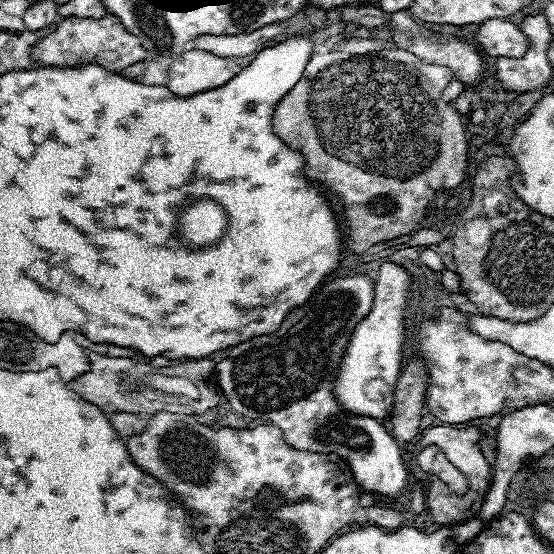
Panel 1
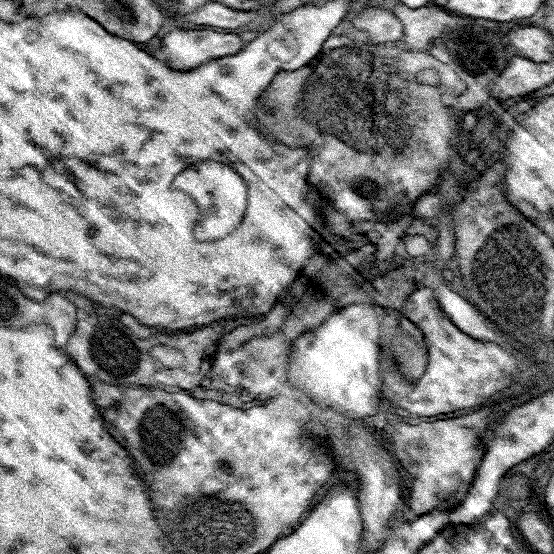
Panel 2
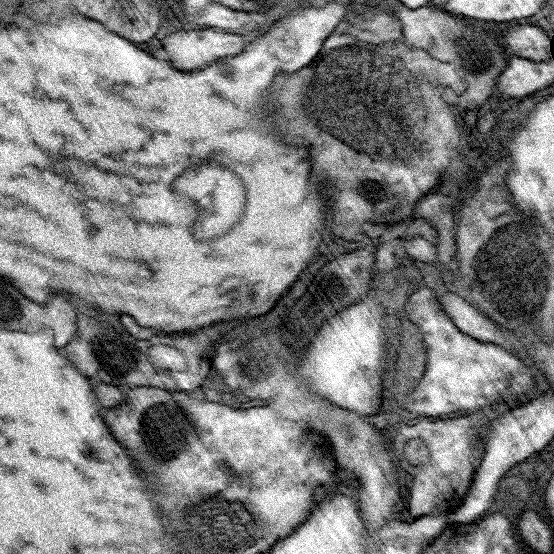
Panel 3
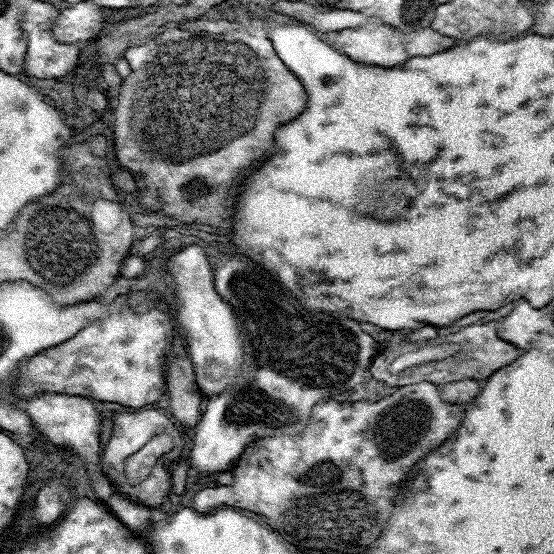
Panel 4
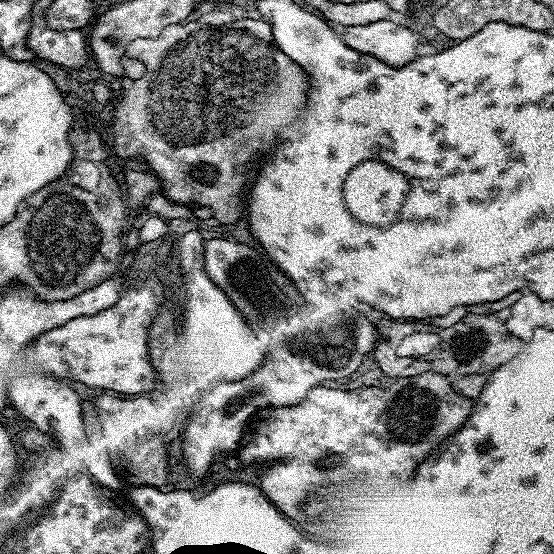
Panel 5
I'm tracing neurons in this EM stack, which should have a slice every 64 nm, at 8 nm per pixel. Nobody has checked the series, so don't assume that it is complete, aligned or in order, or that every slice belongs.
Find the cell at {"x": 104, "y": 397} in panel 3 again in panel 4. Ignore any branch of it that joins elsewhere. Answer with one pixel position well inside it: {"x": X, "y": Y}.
{"x": 459, "y": 392}

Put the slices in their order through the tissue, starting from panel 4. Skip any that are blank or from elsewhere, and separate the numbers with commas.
4, 1, 5, 3, 2

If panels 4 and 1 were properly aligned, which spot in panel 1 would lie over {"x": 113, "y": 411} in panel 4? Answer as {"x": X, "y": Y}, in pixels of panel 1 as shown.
{"x": 479, "y": 427}

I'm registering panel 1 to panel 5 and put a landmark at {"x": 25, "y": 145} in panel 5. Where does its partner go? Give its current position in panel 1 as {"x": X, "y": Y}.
{"x": 553, "y": 172}

